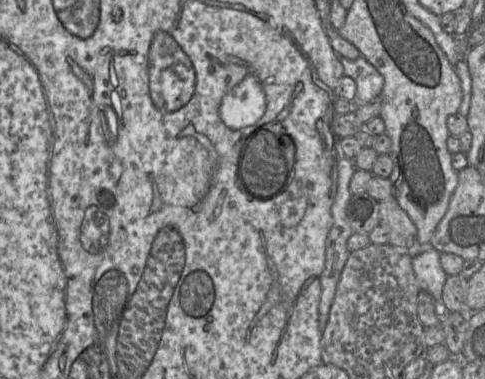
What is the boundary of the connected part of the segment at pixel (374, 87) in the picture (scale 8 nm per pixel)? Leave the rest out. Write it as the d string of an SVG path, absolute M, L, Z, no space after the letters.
M337 55L344 67L344 75L356 82L356 104L367 104L381 95L384 87L384 78L379 71L362 55L356 60L350 60Z

